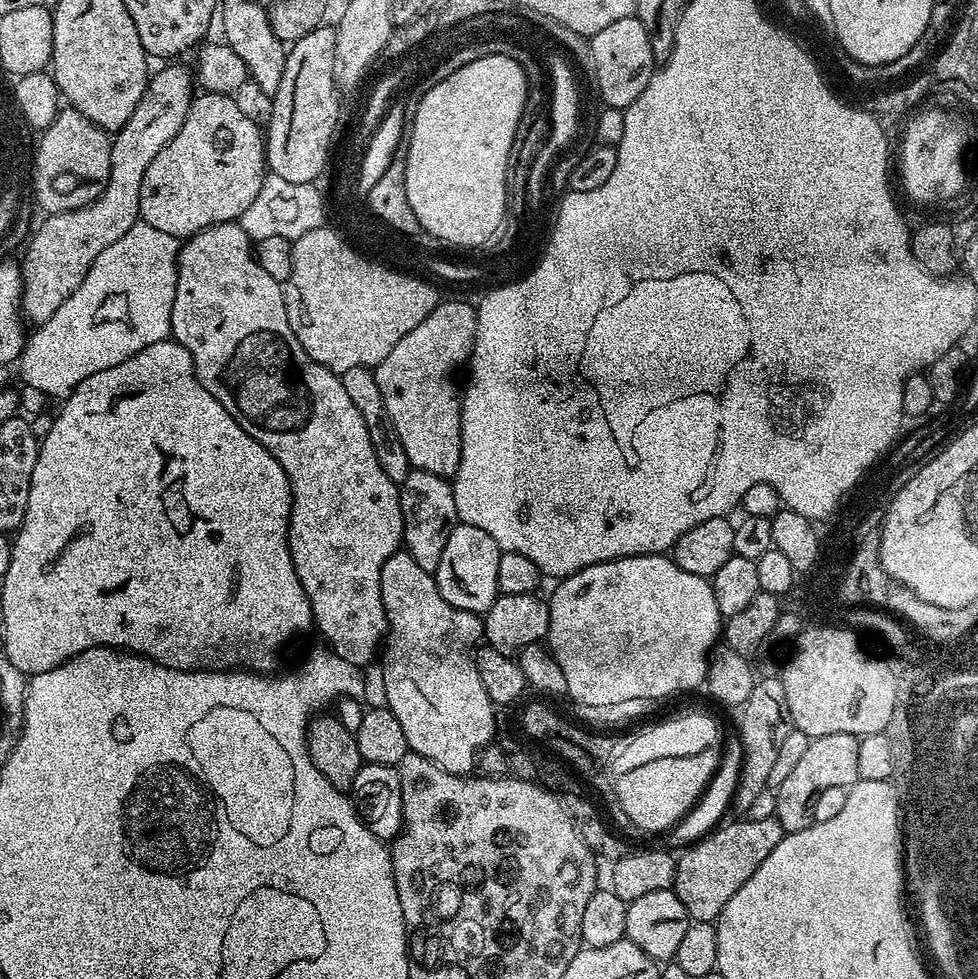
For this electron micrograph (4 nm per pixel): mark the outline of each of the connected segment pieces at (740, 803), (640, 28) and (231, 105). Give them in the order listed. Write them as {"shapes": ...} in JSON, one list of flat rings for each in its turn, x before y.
{"shapes":[[[761,675,754,690,750,690,746,702,740,704,735,716,734,732,740,737,744,757,740,767,740,777,736,783,734,804,735,807,740,807,740,810,747,810,754,803,754,798,758,798,758,794,769,791,770,769,778,758,778,750,782,747,786,734,790,734,793,729,790,706,786,706,786,686,783,679,779,675]],[[635,14,618,18,618,22,610,22,610,26,595,32,589,44,592,45,588,48,588,56,592,59,592,72,596,75,596,88,603,103,610,108,629,108,638,94,646,90,658,67,646,26]],[[204,92,197,95,192,101,190,110,186,114,186,122,182,122,182,130,170,138,168,145,146,166,146,178,142,178,142,190,140,191,140,220,145,224,154,226,154,230,163,230,164,233,170,234,177,238,187,238,195,236,203,228,209,228,215,224,230,224,239,221,240,215,258,198,258,190,262,190,264,177,266,175,266,153,264,150,265,137,262,135,262,128,255,124,238,105,235,104,232,96,223,96,217,92]]]}

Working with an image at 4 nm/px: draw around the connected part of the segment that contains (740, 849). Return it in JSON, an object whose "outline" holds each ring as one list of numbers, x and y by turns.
{"outline":[[775,816,730,820,721,823,695,844,685,847,681,851,684,853,679,853,674,891,692,922,701,920,710,924,719,920,726,902,730,902,730,898,734,898,734,894,746,886,754,870,758,870,758,866,770,858,770,850,774,850,774,846,778,846,785,836]]}

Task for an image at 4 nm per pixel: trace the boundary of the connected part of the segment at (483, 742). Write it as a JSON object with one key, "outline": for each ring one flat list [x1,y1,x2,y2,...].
{"outline":[[406,551,395,552,390,558,386,558,386,562,382,566,382,578,380,579,380,589,382,590,382,606,384,613,388,619,388,631,386,633,386,643,382,648,382,660,384,656,384,700,383,703,394,714,394,718,398,718,398,722,402,725,402,730,406,733,406,742,411,751,422,754,430,762,434,762,442,770,447,772,459,772,468,774,477,767,478,757,489,744,493,743,496,732,496,712,497,709,492,703,490,694,486,694,486,686,482,686,482,678,478,678,478,666,474,649,477,647,478,641,482,636,482,620,475,612,463,612,454,606,450,606,450,602,446,602,446,598,442,598,442,594,436,585,436,577,433,573,422,570,422,566,418,566,418,562,414,562,414,558,410,558,410,554]]}

